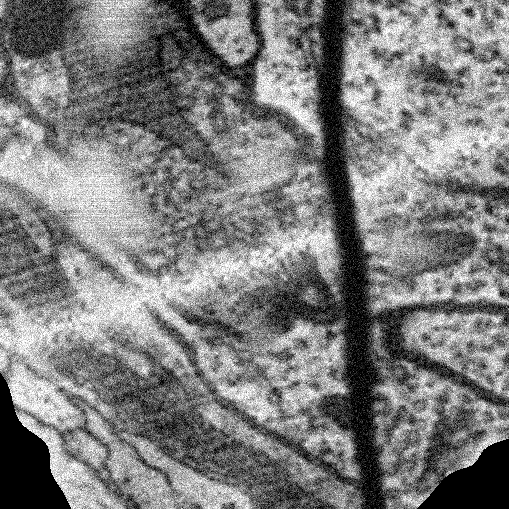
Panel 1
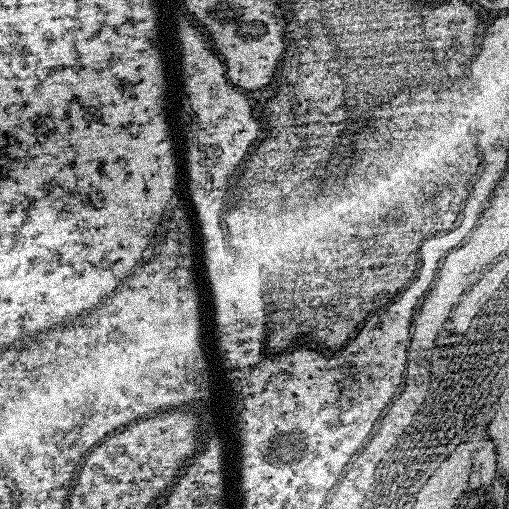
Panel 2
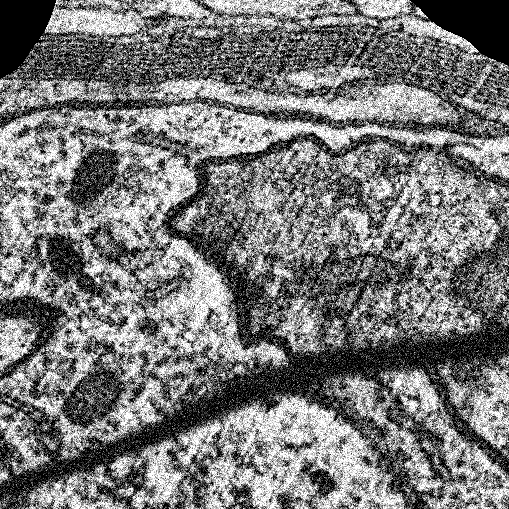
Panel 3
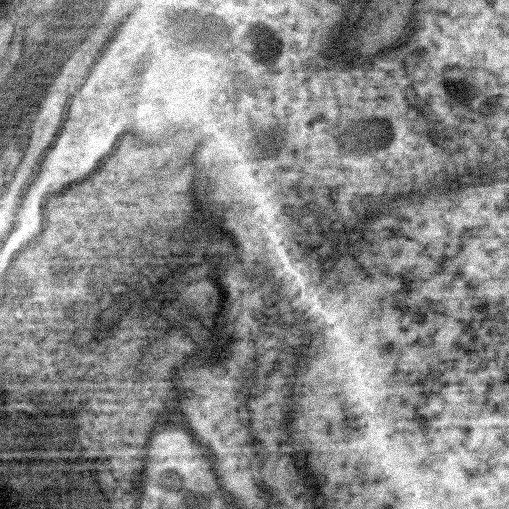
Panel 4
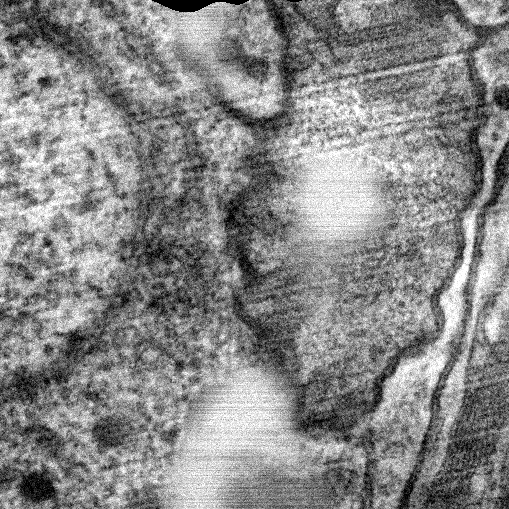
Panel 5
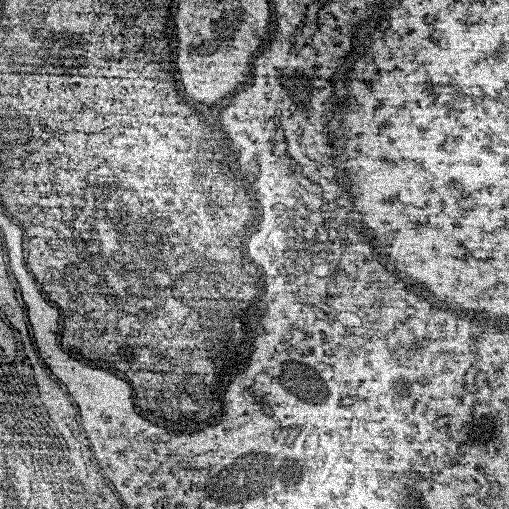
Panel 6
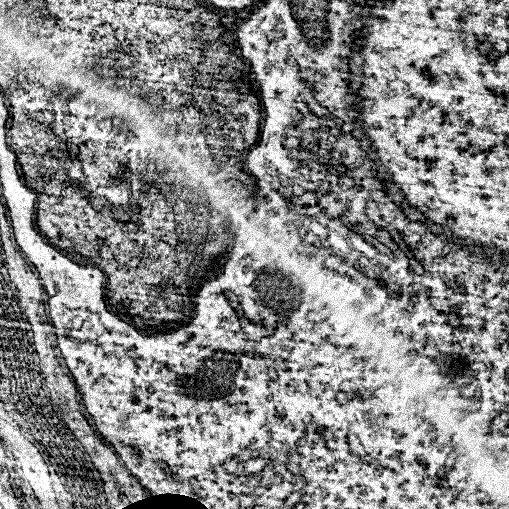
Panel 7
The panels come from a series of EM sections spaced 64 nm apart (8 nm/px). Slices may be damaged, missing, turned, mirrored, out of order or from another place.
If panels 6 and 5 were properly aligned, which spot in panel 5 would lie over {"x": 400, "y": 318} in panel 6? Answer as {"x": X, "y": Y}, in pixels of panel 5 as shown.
{"x": 100, "y": 362}

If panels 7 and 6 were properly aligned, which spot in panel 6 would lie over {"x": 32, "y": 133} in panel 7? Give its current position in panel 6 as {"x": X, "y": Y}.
{"x": 48, "y": 252}

